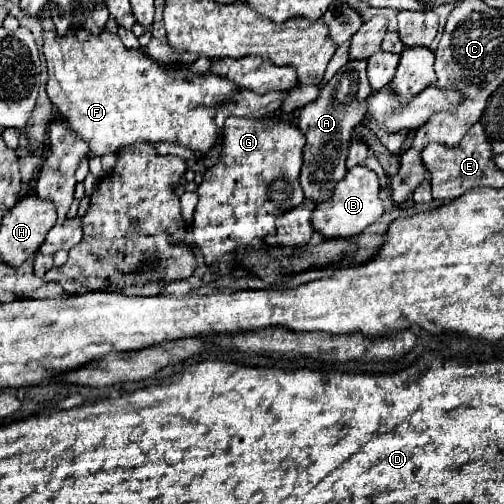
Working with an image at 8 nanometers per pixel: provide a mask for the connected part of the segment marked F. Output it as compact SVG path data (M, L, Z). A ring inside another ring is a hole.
M47 9L41 11L43 17L43 53L47 59L49 81L47 95L63 119L75 129L75 133L89 143L91 155L119 153L135 143L179 143L189 147L193 153L207 153L217 141L217 125L215 111L219 101L231 99L231 95L239 93L237 85L227 83L227 79L219 79L219 75L207 71L201 75L193 75L187 67L179 63L155 63L143 51L127 49L117 35L103 31L101 35L91 35L87 31L67 33L65 37L57 37L55 27Z

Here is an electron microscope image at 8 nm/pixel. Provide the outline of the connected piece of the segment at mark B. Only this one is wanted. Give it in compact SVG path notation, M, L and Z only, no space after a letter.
M353 167L347 175L337 183L333 197L319 203L311 215L311 223L315 231L323 237L351 237L361 233L367 225L375 223L383 215L383 201L379 199L379 177L367 167Z

